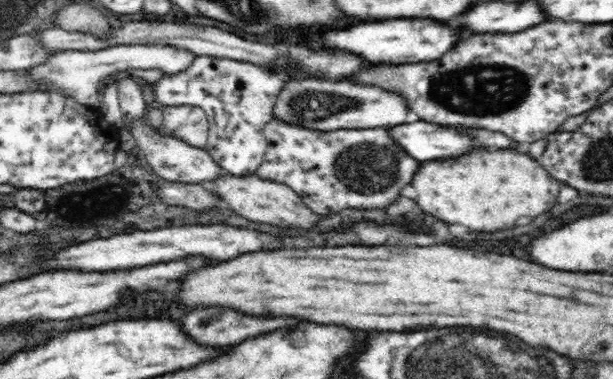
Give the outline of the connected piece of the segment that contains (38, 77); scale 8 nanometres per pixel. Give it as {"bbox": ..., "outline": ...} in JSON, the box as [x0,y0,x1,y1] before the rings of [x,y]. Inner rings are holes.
{"bbox":[25,44,197,110],"outline":[[[137,44],[110,46],[104,50],[94,51],[60,51],[53,55],[45,64],[33,67],[25,72],[33,82],[51,84],[61,90],[62,94],[72,97],[75,101],[85,104],[97,110],[101,103],[102,91],[100,91],[100,80],[121,71],[138,70],[161,70],[166,75],[176,75],[186,71],[197,58],[194,53],[170,46],[160,44]]]}

